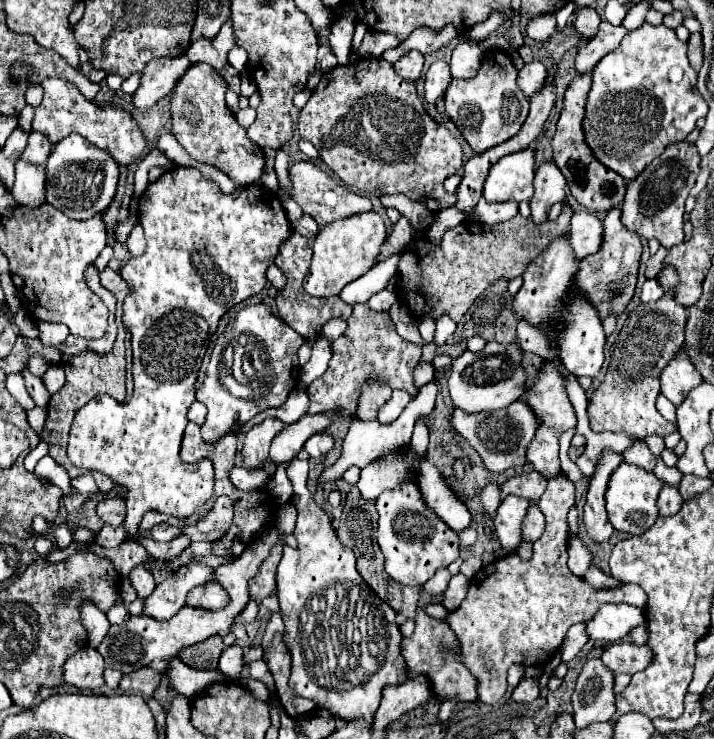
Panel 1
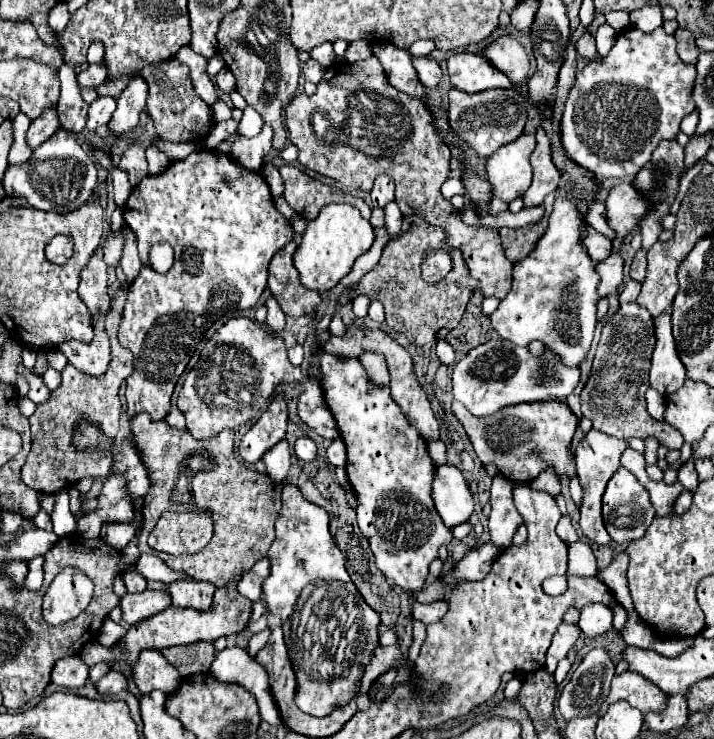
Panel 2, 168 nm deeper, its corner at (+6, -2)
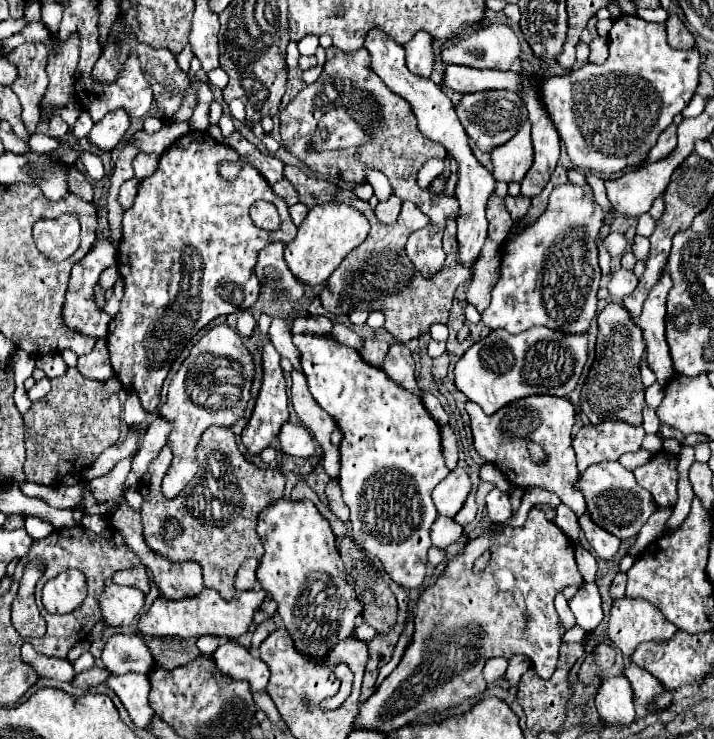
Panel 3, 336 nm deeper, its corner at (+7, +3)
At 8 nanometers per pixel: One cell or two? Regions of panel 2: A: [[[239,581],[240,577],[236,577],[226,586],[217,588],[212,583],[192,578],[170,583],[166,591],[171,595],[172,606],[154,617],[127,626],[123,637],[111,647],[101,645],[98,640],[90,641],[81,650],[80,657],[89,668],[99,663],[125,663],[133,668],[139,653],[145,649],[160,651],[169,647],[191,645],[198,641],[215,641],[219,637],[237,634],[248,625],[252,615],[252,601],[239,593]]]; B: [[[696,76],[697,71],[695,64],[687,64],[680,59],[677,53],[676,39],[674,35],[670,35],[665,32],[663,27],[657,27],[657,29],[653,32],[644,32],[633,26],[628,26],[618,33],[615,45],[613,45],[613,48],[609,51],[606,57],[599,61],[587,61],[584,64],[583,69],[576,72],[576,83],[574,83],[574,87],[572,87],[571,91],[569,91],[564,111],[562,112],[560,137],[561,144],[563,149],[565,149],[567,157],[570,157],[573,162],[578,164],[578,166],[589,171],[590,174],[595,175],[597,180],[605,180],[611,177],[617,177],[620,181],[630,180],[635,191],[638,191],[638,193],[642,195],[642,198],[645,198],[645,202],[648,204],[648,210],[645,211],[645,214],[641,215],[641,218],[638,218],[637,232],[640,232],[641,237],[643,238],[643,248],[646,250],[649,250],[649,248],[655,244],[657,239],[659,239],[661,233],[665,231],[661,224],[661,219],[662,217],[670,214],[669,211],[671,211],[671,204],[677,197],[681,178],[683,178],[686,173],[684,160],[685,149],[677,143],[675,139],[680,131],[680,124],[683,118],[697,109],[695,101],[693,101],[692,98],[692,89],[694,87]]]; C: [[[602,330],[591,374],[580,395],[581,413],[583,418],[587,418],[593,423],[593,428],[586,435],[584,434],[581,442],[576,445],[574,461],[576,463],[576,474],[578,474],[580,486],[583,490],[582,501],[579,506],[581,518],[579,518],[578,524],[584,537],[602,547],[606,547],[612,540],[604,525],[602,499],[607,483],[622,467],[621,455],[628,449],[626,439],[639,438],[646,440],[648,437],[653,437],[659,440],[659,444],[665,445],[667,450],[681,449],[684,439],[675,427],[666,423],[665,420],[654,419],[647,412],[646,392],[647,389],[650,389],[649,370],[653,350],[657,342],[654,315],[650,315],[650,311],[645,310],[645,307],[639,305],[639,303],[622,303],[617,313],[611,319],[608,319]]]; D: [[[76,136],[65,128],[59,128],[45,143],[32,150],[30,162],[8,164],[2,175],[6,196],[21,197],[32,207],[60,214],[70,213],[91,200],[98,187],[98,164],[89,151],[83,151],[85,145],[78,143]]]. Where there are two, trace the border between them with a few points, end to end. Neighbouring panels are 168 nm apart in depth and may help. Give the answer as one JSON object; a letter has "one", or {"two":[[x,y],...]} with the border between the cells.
{"A":{"two":[[216,588],[211,606],[207,610],[172,606]]},"B":{"two":[[674,140],[661,140],[631,181]]},"C":{"two":[[592,429],[597,428],[613,436],[625,439]]},"D":"one"}

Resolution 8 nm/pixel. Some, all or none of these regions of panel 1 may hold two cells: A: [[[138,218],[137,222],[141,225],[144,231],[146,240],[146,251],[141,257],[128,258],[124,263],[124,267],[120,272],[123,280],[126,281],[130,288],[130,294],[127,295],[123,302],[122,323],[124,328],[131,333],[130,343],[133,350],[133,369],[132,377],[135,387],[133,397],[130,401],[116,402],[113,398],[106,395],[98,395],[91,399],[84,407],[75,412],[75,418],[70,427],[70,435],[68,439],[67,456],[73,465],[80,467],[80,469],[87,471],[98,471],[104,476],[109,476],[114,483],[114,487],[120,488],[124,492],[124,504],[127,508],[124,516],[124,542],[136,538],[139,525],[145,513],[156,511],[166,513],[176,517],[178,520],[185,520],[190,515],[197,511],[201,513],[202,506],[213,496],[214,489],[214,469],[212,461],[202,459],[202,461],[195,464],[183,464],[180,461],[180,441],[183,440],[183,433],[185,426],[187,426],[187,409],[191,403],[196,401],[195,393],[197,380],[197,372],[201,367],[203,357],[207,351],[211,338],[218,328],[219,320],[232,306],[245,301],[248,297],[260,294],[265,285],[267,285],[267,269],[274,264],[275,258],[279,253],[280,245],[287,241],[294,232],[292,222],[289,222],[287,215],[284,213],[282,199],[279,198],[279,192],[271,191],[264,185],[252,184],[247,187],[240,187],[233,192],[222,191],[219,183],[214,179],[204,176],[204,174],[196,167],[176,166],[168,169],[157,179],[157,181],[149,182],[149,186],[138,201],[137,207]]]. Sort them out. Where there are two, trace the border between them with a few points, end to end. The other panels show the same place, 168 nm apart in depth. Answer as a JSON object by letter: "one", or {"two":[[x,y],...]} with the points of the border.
{"A":"one"}

